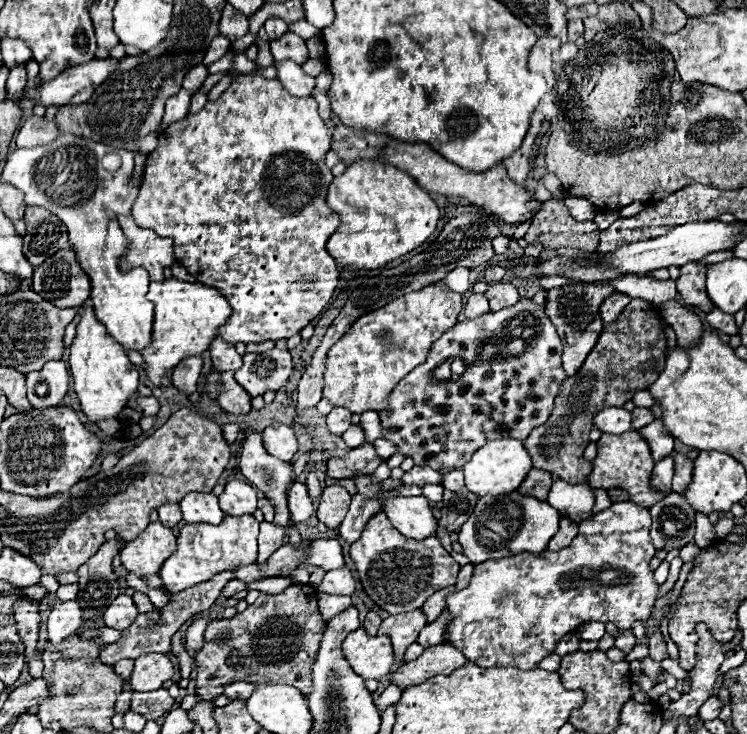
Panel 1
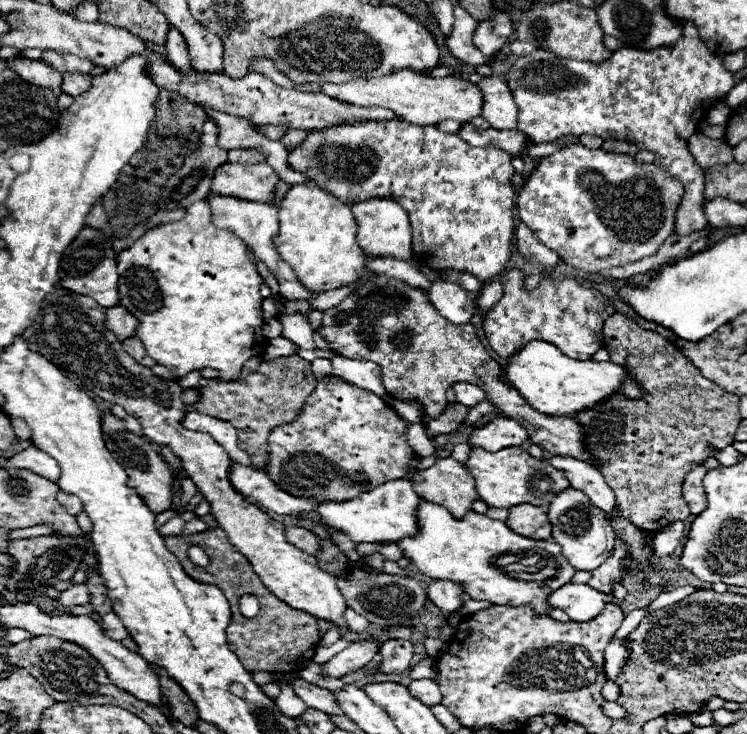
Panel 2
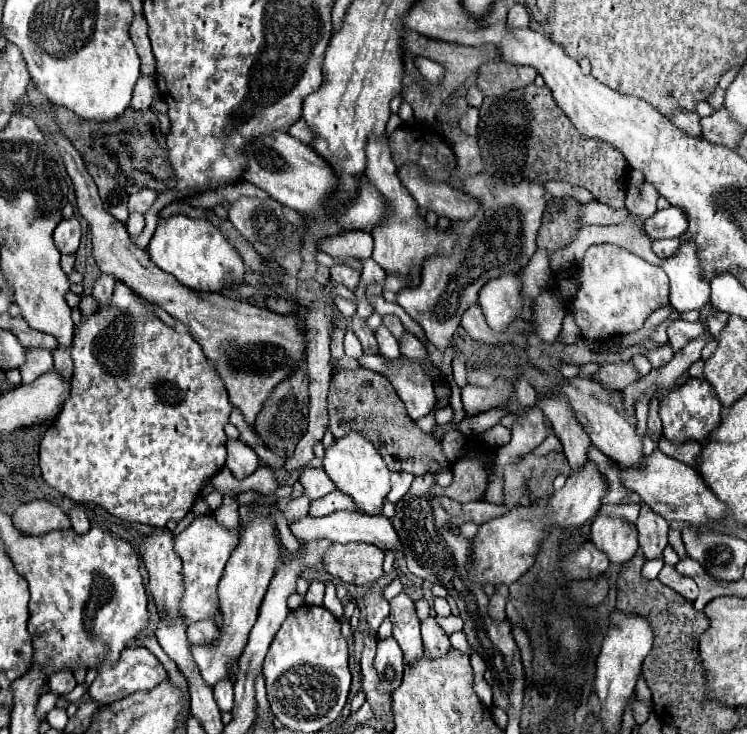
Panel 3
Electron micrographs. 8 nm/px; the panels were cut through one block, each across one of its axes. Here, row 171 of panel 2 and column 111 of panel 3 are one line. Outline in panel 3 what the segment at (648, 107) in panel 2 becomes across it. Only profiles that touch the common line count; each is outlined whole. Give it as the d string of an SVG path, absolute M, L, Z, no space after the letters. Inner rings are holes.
M126 648L126 652L122 652L118 664L114 664L114 668L98 668L98 676L96 680L90 684L90 696L98 702L106 702L112 704L116 700L122 700L134 692L148 692L154 686L162 684L164 680L168 680L168 672L164 670L164 666L160 664L160 660L146 648Z

